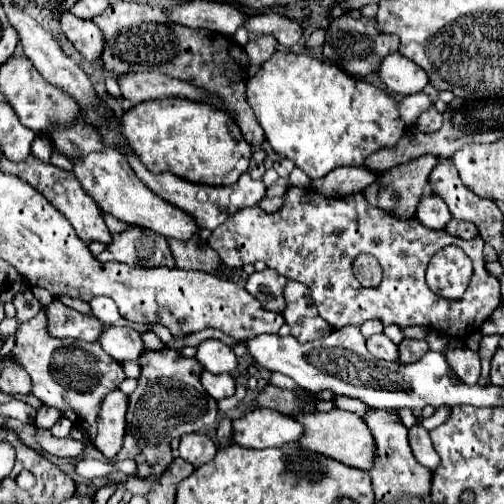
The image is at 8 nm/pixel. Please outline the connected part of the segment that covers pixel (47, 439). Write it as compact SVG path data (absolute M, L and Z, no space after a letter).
M36 427L36 441L44 453L50 453L56 457L76 457L84 449L84 443L78 443L70 437L64 437L64 439L52 437L50 429L38 429L38 427Z

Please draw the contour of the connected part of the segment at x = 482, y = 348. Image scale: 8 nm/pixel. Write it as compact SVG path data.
M484 337L484 339L480 339L480 345L478 345L478 355L482 359L482 377L486 377L486 379L488 379L492 355L498 349L498 341L500 341L500 337Z

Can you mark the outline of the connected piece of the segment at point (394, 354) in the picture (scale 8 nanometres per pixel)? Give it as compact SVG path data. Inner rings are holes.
M384 333L372 335L370 339L366 339L366 347L368 347L370 355L376 357L376 359L398 361L398 347Z

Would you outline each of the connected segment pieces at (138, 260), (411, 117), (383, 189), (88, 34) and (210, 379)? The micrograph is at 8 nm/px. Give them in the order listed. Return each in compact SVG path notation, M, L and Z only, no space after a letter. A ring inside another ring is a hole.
M106 213L104 221L110 227L112 243L106 245L106 249L96 257L98 261L118 261L126 265L138 265L138 267L174 267L174 257L170 253L168 241L160 237L158 233L152 233L144 227L134 227L120 223L118 219L108 219Z
M414 93L414 95L406 95L400 101L400 113L402 119L406 121L406 125L414 125L416 119L420 117L420 113L424 113L424 109L428 109L432 105L430 95L426 93Z
M422 155L410 163L398 165L382 173L376 179L376 183L368 185L368 189L362 191L364 199L370 205L394 213L400 219L412 217L416 213L416 205L420 203L420 197L428 185L428 177L436 163L436 157ZM394 193L398 193L396 201L392 199Z
M64 13L60 17L60 25L64 35L72 41L72 45L84 59L100 59L100 53L104 51L104 35L92 21L84 21L72 13Z
M204 371L200 375L200 383L206 389L206 393L210 397L214 397L214 399L234 395L234 379L232 379L232 375L214 375L214 373Z

